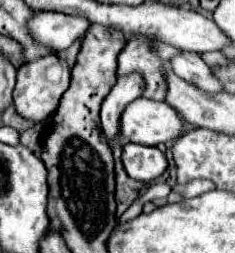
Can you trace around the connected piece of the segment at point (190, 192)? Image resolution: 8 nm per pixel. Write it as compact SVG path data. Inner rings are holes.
M192 180L192 182L184 184L184 186L176 186L176 192L180 192L184 198L196 198L196 196L200 196L204 192L214 190L214 188L216 186L210 180Z

